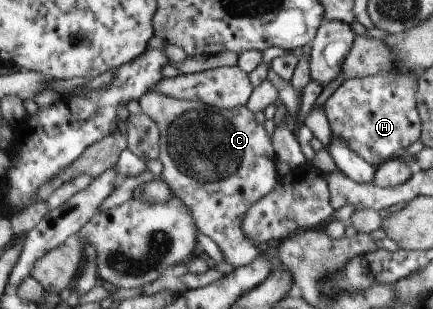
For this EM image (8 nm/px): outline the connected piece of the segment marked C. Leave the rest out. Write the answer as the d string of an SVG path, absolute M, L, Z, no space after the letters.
M147 92L140 98L139 104L143 112L147 113L151 118L154 118L158 124L160 130L160 143L161 154L160 160L163 164L163 170L159 177L163 177L169 186L172 186L173 192L179 197L192 211L192 215L195 218L195 223L199 230L203 231L207 236L210 236L223 251L224 258L228 264L233 265L235 268L251 265L253 261L256 261L257 257L263 253L264 257L270 262L273 269L280 269L283 263L280 262L277 253L271 252L271 250L265 250L264 247L258 246L258 244L250 236L247 236L244 225L244 217L248 213L248 210L257 204L257 200L263 198L274 186L277 184L277 172L275 172L275 156L273 156L273 150L271 150L271 142L269 137L263 130L263 125L257 122L257 116L252 110L249 110L248 105L239 107L236 109L222 110L214 106L209 106L201 101L176 99L167 95L161 95L160 93Z

